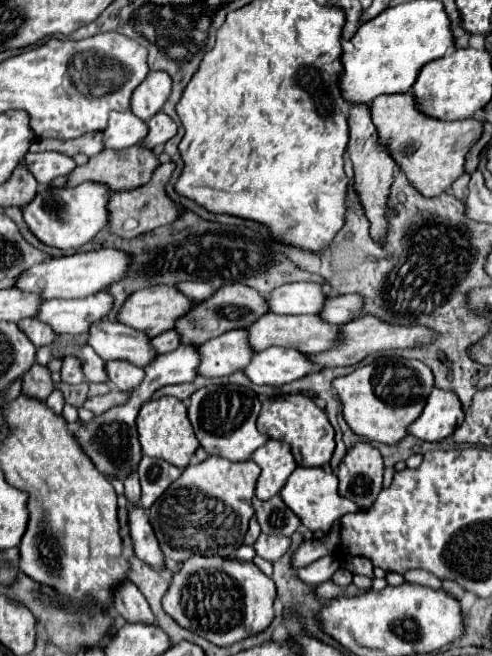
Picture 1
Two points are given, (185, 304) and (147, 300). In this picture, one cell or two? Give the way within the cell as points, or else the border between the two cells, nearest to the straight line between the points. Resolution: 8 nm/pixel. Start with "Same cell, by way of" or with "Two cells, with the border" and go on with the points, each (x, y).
Same cell, by way of (166, 299)

